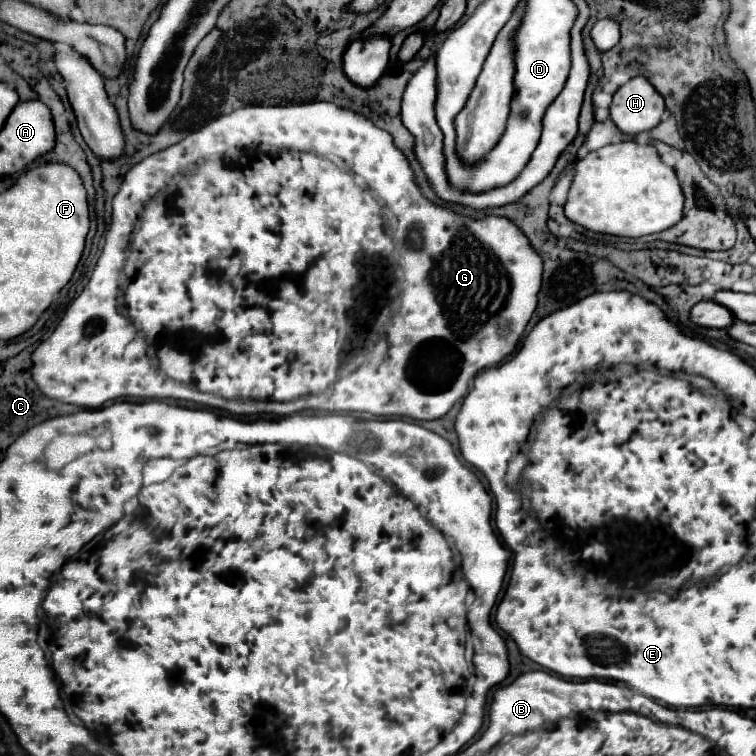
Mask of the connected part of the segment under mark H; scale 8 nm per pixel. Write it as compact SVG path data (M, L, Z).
M643 76L631 78L613 94L611 120L625 134L635 136L653 130L661 122L663 112L661 94Z

